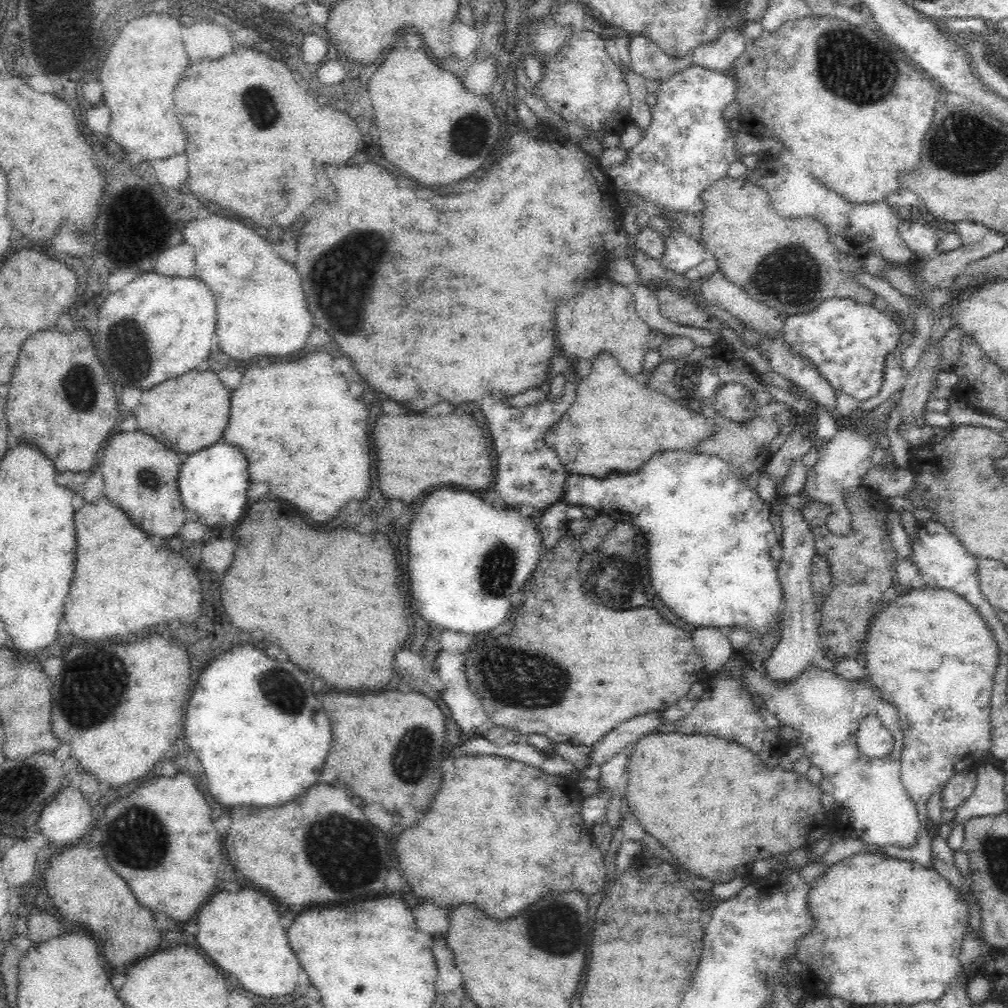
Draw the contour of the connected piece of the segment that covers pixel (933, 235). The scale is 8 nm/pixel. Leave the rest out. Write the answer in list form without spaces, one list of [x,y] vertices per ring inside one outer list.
[[[907,219],[900,223],[898,230],[902,240],[911,250],[914,260],[928,260],[942,252],[938,249],[941,236],[934,228]]]

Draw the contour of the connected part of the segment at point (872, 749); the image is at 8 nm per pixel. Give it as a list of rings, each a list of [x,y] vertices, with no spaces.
[[[870,713],[862,719],[855,736],[858,753],[866,757],[884,758],[893,749],[892,733],[884,728],[880,718]]]

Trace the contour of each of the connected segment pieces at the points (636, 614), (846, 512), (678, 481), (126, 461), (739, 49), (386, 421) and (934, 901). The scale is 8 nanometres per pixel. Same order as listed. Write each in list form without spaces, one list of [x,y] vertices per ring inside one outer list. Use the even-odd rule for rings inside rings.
[[[569,529],[562,538],[558,538],[556,544],[544,553],[538,560],[533,571],[533,585],[528,589],[524,602],[521,602],[516,610],[518,618],[514,628],[508,634],[502,634],[498,638],[486,638],[484,634],[472,644],[470,652],[467,652],[465,660],[465,673],[468,677],[470,690],[480,699],[490,725],[498,725],[517,730],[520,733],[540,733],[546,736],[552,743],[570,743],[574,746],[594,746],[605,734],[608,734],[619,724],[646,714],[650,711],[665,711],[674,706],[678,700],[689,693],[694,682],[701,682],[696,677],[704,672],[705,664],[696,652],[693,636],[690,632],[680,630],[674,624],[666,621],[660,612],[652,606],[642,606],[628,610],[612,610],[602,604],[596,604],[582,588],[579,575],[579,562],[584,554],[579,537],[574,536]]]
[[[851,426],[838,429],[828,443],[817,448],[817,464],[807,470],[802,493],[830,505],[826,528],[834,535],[848,536],[851,532],[853,514],[844,502],[844,494],[856,490],[862,484],[860,478],[870,472],[872,454],[876,448],[878,446],[873,436],[862,434]]]
[[[665,450],[651,456],[634,474],[612,473],[597,479],[569,473],[563,499],[570,505],[591,506],[598,515],[627,521],[644,534],[650,546],[650,584],[666,607],[688,624],[723,630],[740,627],[756,637],[780,635],[783,594],[777,563],[770,556],[771,546],[777,540],[770,516],[771,505],[762,501],[756,489],[749,488],[720,457]]]
[[[144,432],[114,434],[99,465],[105,484],[104,495],[146,534],[158,534],[165,539],[176,537],[184,524],[184,504],[180,502],[178,486],[180,464],[178,454],[162,446],[152,435]]]
[[[724,29],[718,35],[718,38],[715,38],[711,43],[704,43],[697,46],[690,55],[694,65],[711,71],[728,73],[732,71],[734,61],[744,52],[745,44],[746,40],[741,29]]]
[[[384,414],[374,426],[378,456],[378,482],[388,498],[412,504],[438,486],[462,486],[488,490],[494,480],[494,466],[482,428],[470,414],[424,418],[420,414]]]
[[[865,850],[843,859],[830,866],[808,893],[814,930],[800,940],[797,949],[797,962],[806,983],[856,1006],[937,1001],[954,979],[963,976],[960,953],[966,934],[970,934],[967,897],[932,867],[900,860],[891,854],[880,855],[878,850],[874,853]]]

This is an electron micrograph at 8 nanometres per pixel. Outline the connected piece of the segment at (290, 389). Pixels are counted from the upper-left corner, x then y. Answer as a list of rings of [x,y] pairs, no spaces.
[[[312,352],[304,356],[296,357],[298,360],[288,360],[288,362],[254,362],[250,364],[250,368],[244,372],[244,378],[240,382],[240,386],[232,392],[232,408],[230,408],[230,418],[227,427],[224,429],[222,440],[234,446],[240,446],[242,452],[246,454],[246,458],[250,460],[250,476],[252,482],[260,482],[260,484],[268,484],[270,492],[276,492],[278,498],[292,502],[296,508],[300,508],[300,512],[306,512],[314,522],[328,522],[332,520],[350,500],[364,500],[370,492],[370,438],[368,438],[368,410],[366,404],[362,404],[360,400],[352,398],[348,392],[348,384],[337,372],[334,367],[334,357],[324,352]]]

